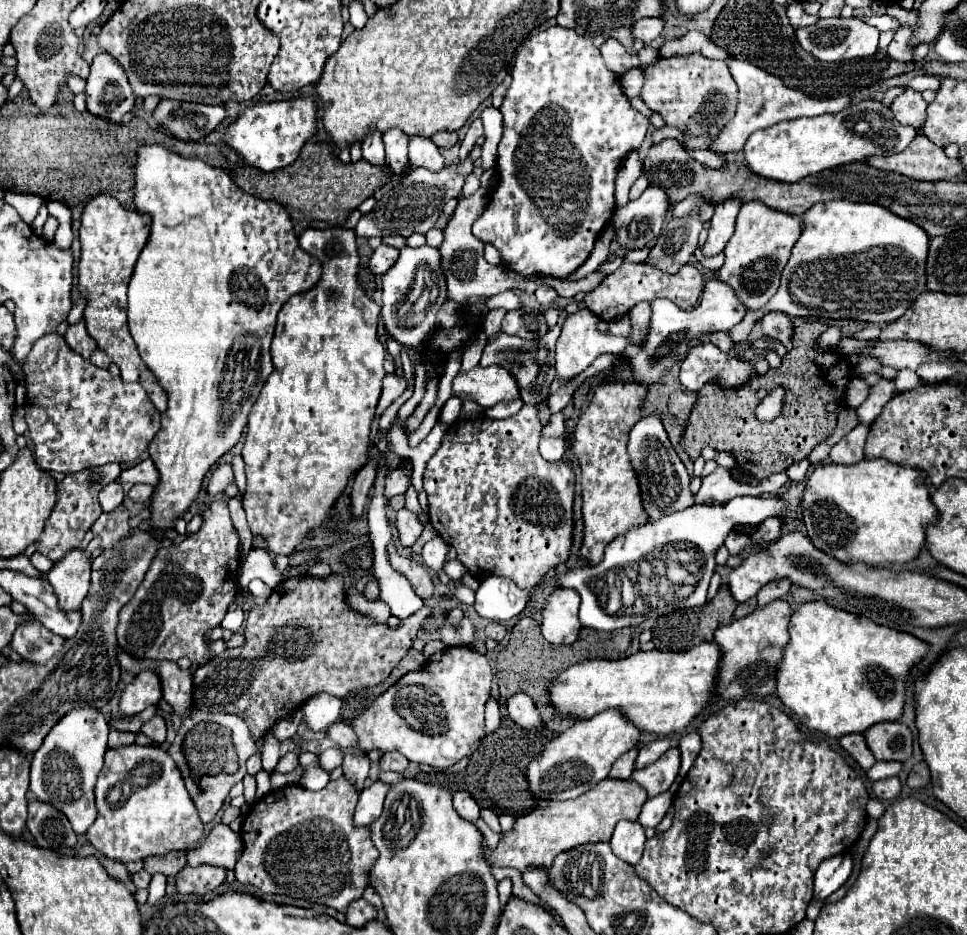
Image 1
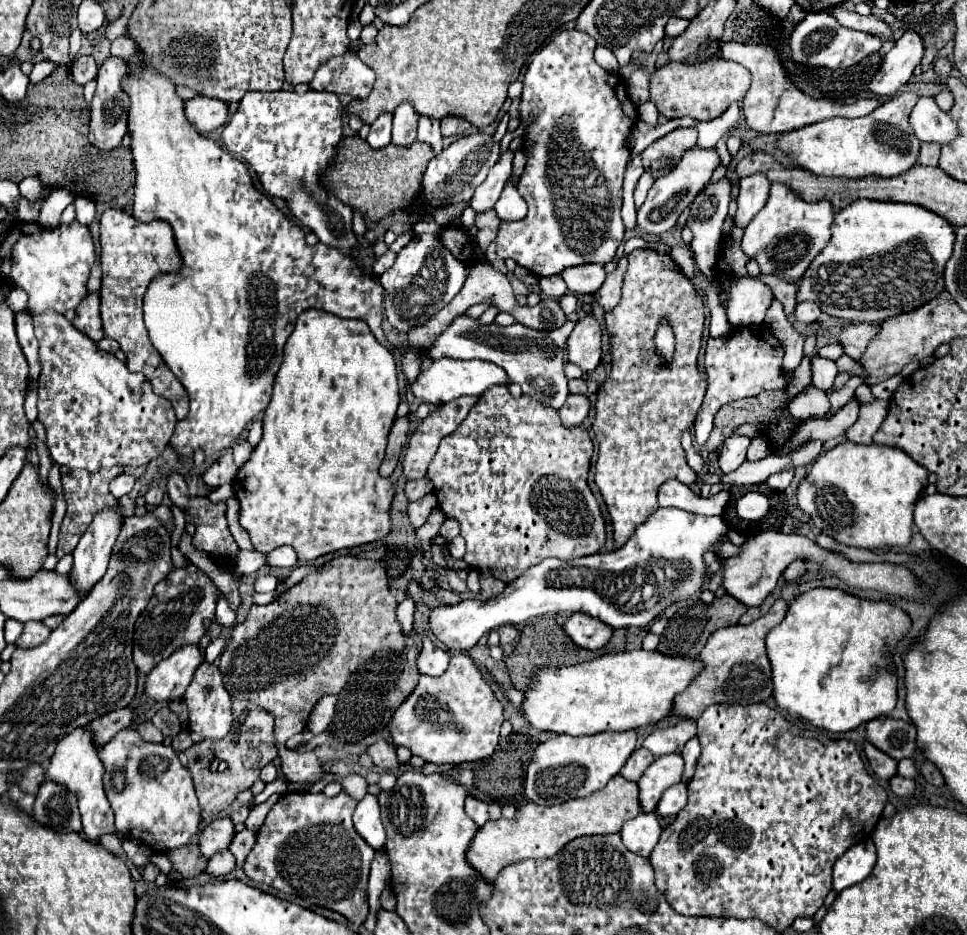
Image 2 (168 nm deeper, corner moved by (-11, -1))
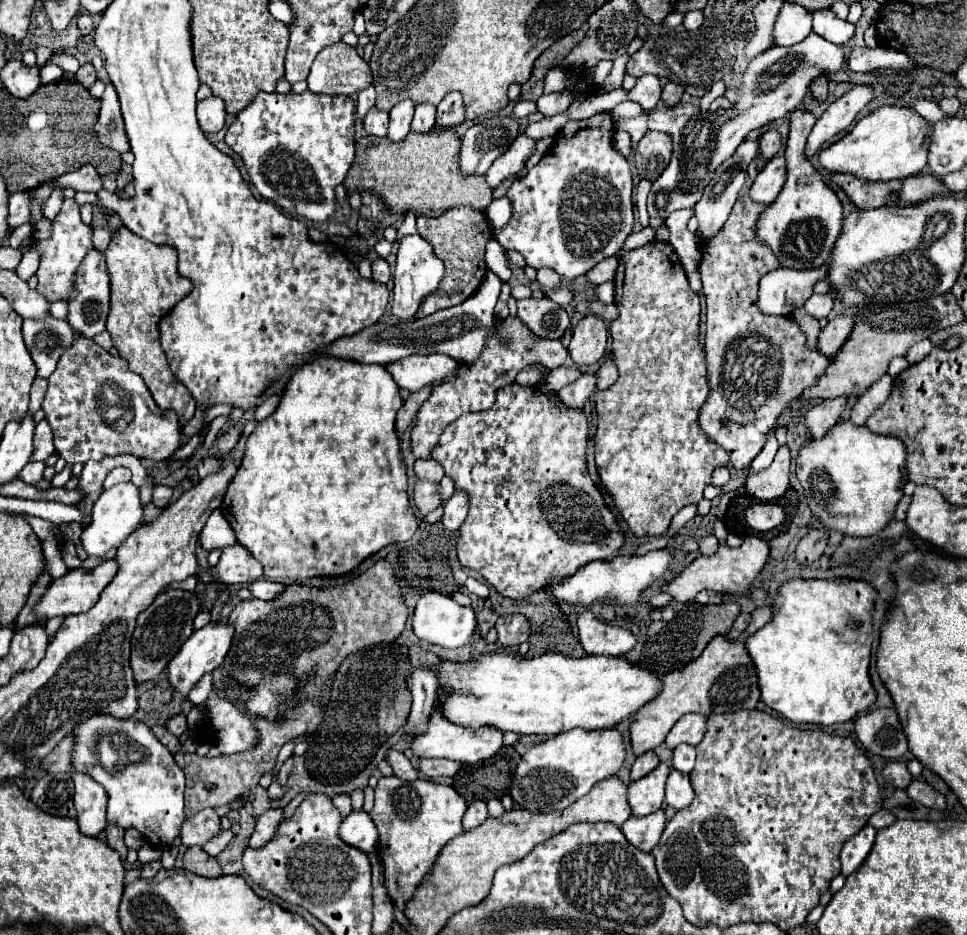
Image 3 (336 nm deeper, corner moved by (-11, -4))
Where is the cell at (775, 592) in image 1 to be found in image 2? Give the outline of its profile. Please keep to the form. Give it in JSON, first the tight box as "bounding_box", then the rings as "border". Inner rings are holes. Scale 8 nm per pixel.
{"bounding_box":[783,561,807,581],"border":[[[795,561],[795,563],[791,563],[791,565],[785,569],[783,579],[785,579],[785,581],[797,581],[801,575],[805,575],[805,571],[807,571],[807,563],[805,563],[805,561]]]}

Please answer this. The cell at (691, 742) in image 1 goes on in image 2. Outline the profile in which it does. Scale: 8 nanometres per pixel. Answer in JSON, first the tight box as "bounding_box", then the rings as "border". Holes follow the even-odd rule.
{"bounding_box":[681,737,701,783],"border":[[[697,737],[689,739],[689,741],[685,743],[685,747],[683,747],[681,755],[683,755],[683,759],[685,759],[685,771],[683,771],[683,781],[687,783],[687,781],[689,781],[691,777],[693,777],[693,773],[695,773],[695,767],[697,767],[697,759],[699,759],[699,755],[701,755],[699,739],[697,739]]]}

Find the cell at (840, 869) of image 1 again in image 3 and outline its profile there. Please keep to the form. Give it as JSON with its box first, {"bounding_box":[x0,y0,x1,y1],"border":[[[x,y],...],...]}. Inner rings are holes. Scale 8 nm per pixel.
{"bounding_box":[841,826,875,876],"border":[[[865,826],[859,834],[855,834],[853,838],[849,838],[841,850],[841,872],[845,876],[853,874],[861,864],[863,860],[867,858],[867,854],[871,852],[873,848],[873,842],[875,842],[875,828],[873,826]]]}

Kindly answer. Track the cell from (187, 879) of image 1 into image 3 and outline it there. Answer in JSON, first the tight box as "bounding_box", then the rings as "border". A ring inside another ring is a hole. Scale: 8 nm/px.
{"bounding_box":[203,830,235,856],"border":[[[221,830],[221,834],[213,836],[211,842],[203,846],[203,850],[205,850],[209,856],[219,856],[219,854],[225,850],[225,846],[231,842],[233,836],[235,836],[235,834],[233,834],[231,830]]]}

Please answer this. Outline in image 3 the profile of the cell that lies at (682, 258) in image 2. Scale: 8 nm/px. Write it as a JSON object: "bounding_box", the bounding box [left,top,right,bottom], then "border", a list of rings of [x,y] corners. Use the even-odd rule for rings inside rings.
{"bounding_box":[665,208,701,274],"border":[[[685,208],[685,210],[677,210],[675,214],[669,214],[669,218],[665,220],[669,228],[669,244],[675,248],[687,274],[695,272],[701,260],[699,238],[687,230],[687,222],[691,216],[693,216],[693,208]]]}

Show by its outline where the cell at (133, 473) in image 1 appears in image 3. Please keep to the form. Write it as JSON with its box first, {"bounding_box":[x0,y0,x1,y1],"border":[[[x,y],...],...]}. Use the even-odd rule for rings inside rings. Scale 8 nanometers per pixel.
{"bounding_box":[131,590,201,684],"border":[[[167,590],[161,592],[153,604],[143,610],[137,618],[137,626],[131,638],[131,668],[137,684],[147,680],[155,680],[169,664],[169,660],[177,654],[177,650],[185,644],[185,640],[193,632],[193,618],[201,610],[195,594],[185,590]]]}

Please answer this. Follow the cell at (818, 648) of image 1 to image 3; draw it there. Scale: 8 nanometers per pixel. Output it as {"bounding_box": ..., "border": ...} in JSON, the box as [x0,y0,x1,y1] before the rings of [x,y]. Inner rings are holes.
{"bounding_box":[745,578,877,726],"border":[[[791,578],[777,588],[773,602],[773,616],[765,628],[759,628],[745,642],[757,678],[761,700],[765,706],[795,724],[831,726],[847,722],[857,714],[869,710],[875,702],[875,690],[869,680],[871,658],[871,610],[877,592],[865,580],[851,578]]]}

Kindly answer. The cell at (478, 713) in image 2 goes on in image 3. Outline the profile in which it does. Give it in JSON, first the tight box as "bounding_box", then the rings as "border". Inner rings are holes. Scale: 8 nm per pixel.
{"bounding_box":[411,708,503,764],"border":[[[437,708],[431,714],[427,732],[411,740],[411,750],[419,758],[449,758],[449,760],[459,760],[463,764],[483,762],[483,760],[495,756],[501,750],[501,746],[503,746],[503,732],[501,730],[495,730],[491,726],[483,726],[479,730],[457,726],[457,724],[449,722],[445,716],[441,716],[441,712]]]}

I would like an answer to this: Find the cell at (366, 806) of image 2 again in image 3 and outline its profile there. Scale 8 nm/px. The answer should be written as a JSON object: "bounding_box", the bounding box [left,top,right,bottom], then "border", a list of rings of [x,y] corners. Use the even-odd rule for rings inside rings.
{"bounding_box":[339,810,377,852],"border":[[[365,810],[351,812],[339,826],[339,838],[363,852],[371,852],[377,846],[377,828]]]}

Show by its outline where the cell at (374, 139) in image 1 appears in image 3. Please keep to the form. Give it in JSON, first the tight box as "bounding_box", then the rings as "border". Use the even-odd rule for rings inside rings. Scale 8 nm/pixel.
{"bounding_box":[363,106,389,138],"border":[[[371,106],[363,118],[363,128],[367,134],[383,138],[387,136],[387,124],[389,124],[389,114],[383,110],[377,110],[375,106]]]}

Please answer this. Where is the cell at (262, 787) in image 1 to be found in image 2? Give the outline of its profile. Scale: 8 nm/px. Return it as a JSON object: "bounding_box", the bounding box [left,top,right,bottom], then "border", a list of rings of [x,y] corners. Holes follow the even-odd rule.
{"bounding_box":[245,795,279,831],"border":[[[271,795],[263,805],[255,805],[255,807],[251,807],[251,813],[249,813],[249,817],[247,817],[245,825],[247,825],[249,829],[257,831],[257,829],[263,825],[263,821],[265,821],[265,817],[267,817],[269,809],[277,803],[277,799],[279,799],[277,795]]]}

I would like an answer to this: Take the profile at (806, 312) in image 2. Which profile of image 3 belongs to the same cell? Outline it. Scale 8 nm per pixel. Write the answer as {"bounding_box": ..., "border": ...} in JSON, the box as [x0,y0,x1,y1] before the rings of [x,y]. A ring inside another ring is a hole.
{"bounding_box":[803,294,835,320],"border":[[[813,294],[813,296],[805,302],[803,308],[805,308],[813,318],[821,320],[821,318],[827,318],[827,316],[829,316],[829,312],[833,310],[833,306],[835,306],[835,298],[833,298],[831,294]]]}

